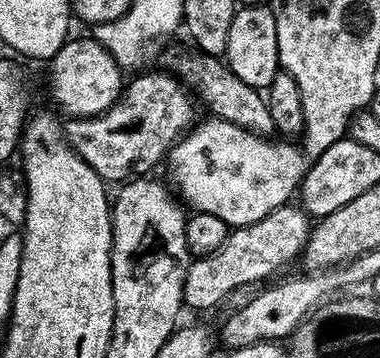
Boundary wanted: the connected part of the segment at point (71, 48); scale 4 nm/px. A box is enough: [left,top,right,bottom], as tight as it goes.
[49,38,125,118]

